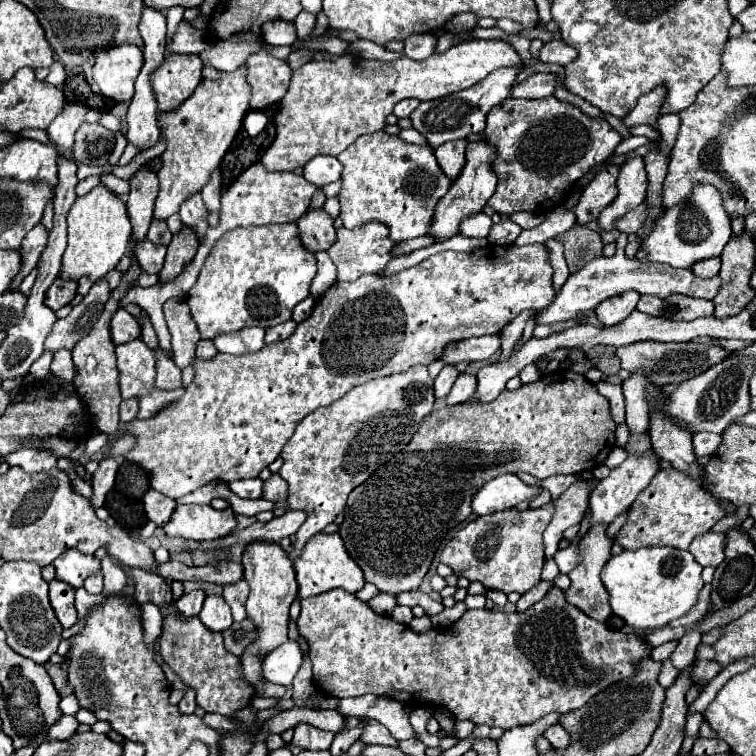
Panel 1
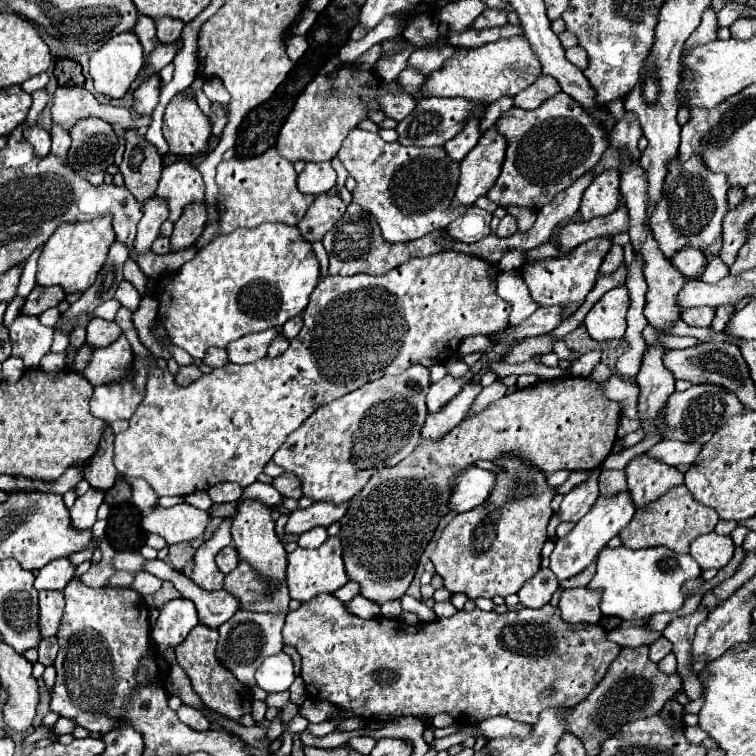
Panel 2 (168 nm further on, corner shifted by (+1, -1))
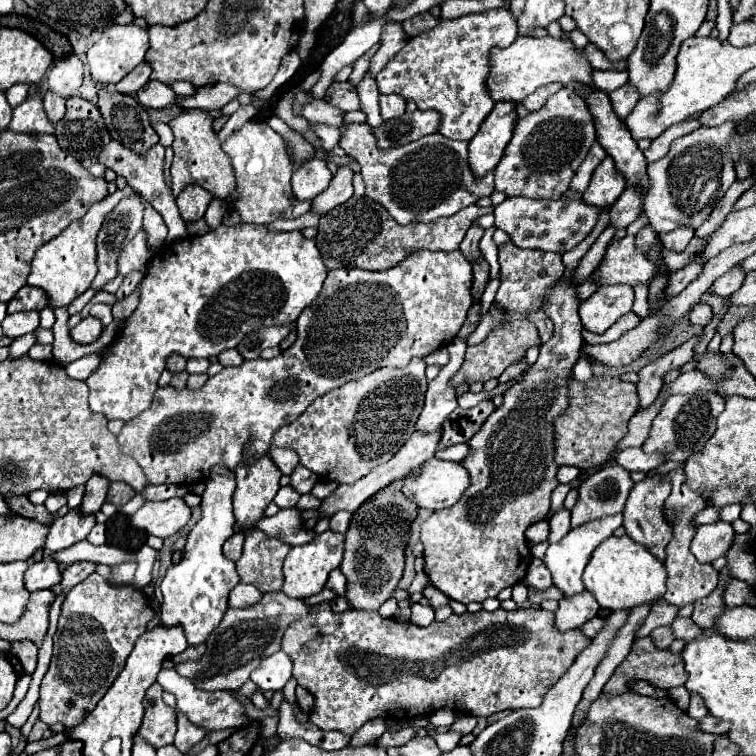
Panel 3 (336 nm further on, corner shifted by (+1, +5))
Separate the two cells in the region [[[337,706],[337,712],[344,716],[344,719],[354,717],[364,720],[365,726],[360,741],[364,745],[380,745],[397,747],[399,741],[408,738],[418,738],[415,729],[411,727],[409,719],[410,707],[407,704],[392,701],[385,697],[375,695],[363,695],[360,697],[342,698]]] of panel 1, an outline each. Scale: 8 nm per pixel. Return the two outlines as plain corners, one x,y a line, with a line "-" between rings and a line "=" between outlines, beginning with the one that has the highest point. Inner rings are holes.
375,695
342,698
338,704
336,710
344,716
344,719
354,717
359,718
360,721
377,720
398,741
418,738
415,729
411,727
409,719
411,708
407,704
=
365,719
364,722
366,725
360,738
360,741
362,741
364,745
397,747
399,741
391,735
383,724
372,719

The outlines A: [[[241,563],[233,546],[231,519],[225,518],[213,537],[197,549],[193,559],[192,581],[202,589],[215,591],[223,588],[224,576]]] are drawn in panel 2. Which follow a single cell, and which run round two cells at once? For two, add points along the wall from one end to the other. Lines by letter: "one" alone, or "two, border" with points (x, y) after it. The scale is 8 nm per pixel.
A: two, border (232, 544), (224, 546), (214, 558), (217, 568), (224, 575)

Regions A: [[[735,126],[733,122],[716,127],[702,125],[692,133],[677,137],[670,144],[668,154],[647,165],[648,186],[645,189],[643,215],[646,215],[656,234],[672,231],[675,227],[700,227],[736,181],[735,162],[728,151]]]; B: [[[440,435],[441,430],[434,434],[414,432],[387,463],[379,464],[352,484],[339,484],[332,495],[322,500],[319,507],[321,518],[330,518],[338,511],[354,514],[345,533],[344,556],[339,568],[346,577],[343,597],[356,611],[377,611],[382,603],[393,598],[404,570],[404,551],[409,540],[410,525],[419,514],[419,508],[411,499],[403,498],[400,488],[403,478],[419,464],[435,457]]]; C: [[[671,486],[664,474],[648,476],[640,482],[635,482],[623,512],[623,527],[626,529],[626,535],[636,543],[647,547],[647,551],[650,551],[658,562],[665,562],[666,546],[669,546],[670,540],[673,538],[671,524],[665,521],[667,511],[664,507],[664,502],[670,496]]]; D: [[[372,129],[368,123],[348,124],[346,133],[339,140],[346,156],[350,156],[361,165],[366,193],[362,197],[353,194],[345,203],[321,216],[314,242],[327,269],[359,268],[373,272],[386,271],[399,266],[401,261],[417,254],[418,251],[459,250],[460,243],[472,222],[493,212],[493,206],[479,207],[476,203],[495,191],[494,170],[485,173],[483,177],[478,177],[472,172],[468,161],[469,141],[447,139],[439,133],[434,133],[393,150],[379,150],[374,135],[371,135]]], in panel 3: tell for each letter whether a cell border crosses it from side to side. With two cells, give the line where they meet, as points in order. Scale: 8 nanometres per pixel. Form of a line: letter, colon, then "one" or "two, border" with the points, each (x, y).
A: one
B: two, border (402, 479), (400, 478), (391, 483), (368, 498), (353, 512)
C: one
D: two, border (365, 195), (377, 201), (401, 224), (430, 222), (475, 204)

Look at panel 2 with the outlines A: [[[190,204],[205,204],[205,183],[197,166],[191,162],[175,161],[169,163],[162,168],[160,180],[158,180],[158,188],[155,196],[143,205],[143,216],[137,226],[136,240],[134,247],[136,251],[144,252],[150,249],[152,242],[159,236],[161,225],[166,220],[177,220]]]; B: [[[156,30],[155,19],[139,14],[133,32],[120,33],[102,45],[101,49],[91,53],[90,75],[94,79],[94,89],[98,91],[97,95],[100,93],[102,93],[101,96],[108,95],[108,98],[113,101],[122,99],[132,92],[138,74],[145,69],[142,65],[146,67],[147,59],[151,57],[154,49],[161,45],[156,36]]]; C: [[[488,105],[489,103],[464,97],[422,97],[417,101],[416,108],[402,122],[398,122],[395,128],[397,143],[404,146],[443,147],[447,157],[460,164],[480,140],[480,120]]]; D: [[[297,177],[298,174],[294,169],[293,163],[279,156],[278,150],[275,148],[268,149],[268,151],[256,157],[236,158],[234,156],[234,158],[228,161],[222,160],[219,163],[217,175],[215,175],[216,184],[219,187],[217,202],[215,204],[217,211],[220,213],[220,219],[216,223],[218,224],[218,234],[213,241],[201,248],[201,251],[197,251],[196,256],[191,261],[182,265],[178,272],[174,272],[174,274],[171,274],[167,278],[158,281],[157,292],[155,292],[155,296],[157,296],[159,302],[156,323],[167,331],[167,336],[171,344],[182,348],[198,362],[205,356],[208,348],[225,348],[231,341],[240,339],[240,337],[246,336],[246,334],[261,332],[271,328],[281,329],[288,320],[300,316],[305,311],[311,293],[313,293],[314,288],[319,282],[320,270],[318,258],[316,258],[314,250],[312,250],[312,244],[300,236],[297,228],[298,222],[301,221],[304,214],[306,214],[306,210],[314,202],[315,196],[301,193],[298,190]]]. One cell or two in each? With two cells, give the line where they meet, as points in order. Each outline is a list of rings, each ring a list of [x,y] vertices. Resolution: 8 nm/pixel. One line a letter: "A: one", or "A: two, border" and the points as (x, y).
A: two, border (155, 196), (161, 196), (167, 202), (169, 219)
B: two, border (133, 31), (141, 46), (146, 60)
C: two, border (479, 120), (472, 117), (460, 132), (442, 146)
D: two, border (296, 226), (283, 222), (267, 221), (252, 227), (237, 227), (230, 232), (217, 236)

